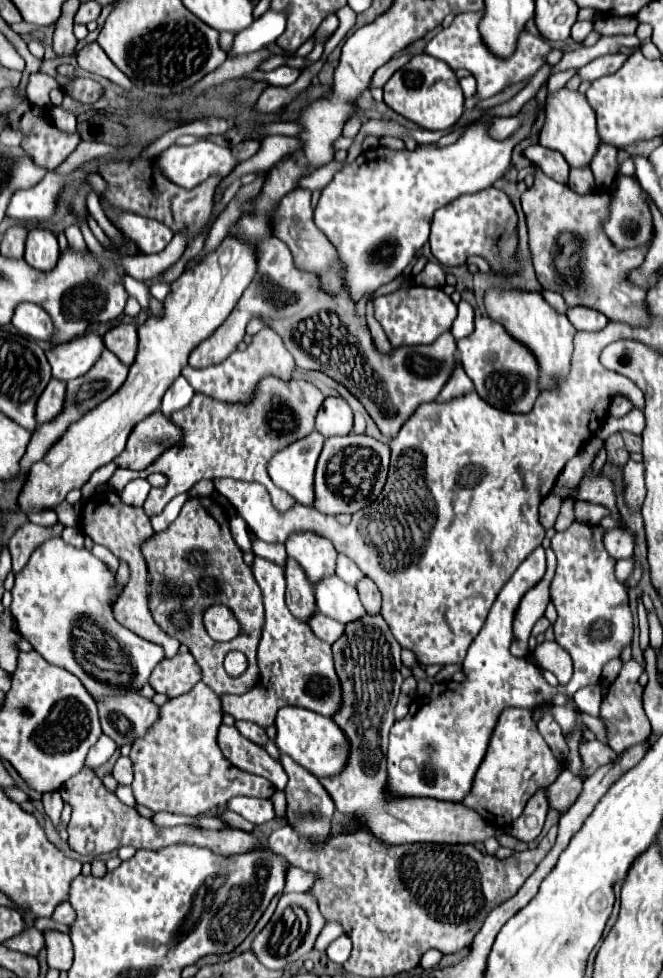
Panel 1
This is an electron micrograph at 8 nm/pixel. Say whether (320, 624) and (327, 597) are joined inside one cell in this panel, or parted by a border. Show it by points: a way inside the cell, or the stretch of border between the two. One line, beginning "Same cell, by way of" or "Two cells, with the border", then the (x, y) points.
Two cells, with the border (317, 610), (320, 611), (320, 613), (323, 613), (324, 615), (327, 615), (328, 617), (335, 619), (337, 622), (343, 623), (345, 626)

